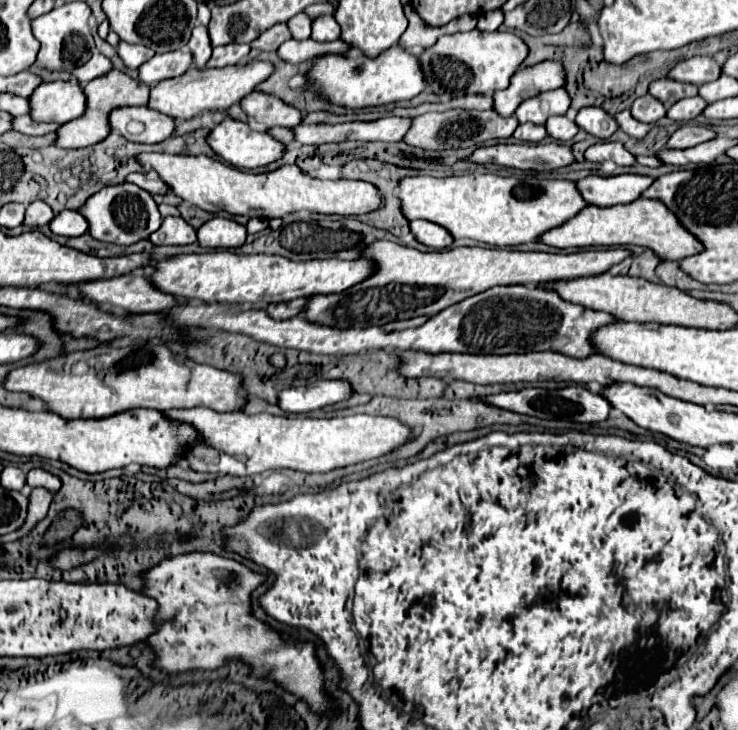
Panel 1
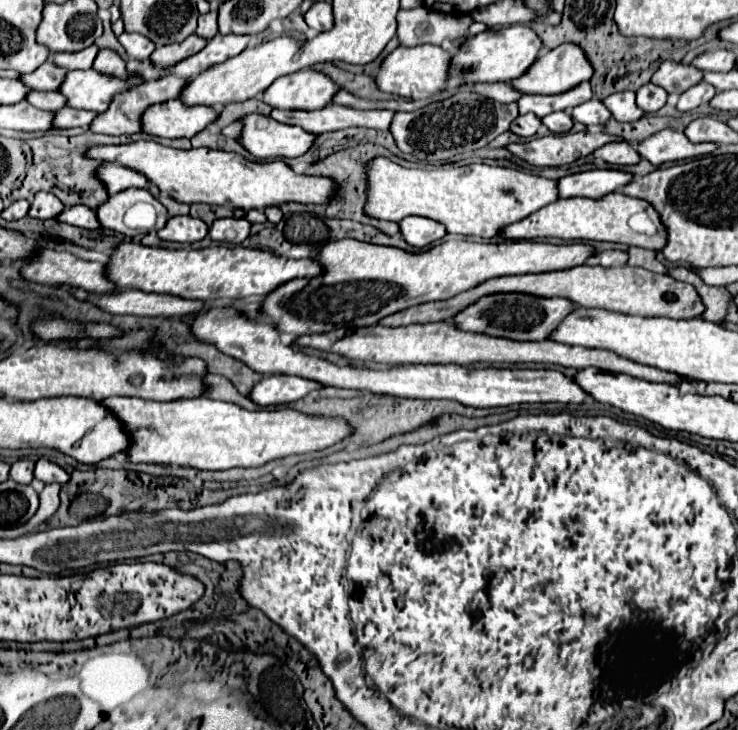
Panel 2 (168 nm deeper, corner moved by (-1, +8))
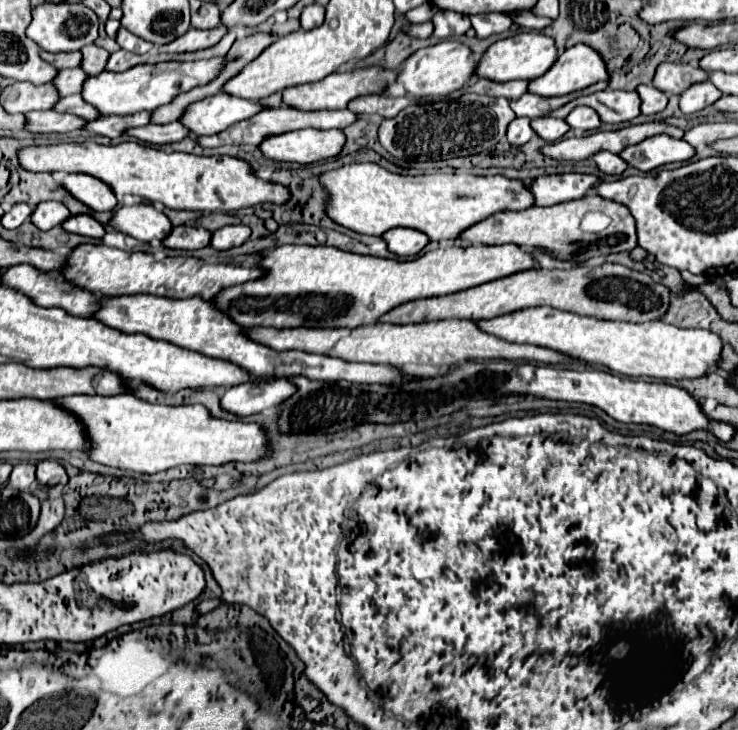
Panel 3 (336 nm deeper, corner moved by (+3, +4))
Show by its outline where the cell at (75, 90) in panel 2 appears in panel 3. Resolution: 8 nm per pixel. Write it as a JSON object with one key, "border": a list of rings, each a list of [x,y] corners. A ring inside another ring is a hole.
{"border":[[[212,57],[188,63],[168,61],[156,65],[136,65],[124,73],[102,71],[84,83],[82,99],[92,103],[102,115],[132,115],[138,111],[154,111],[162,105],[168,105],[172,99],[176,99],[176,95],[210,83],[210,79],[216,79],[220,75],[224,65],[226,57]]]}

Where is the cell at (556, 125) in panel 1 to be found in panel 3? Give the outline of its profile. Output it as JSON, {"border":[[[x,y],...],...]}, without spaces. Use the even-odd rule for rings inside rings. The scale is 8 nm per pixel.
{"border":[[[538,117],[532,121],[532,129],[548,143],[558,141],[570,127],[564,119],[554,119],[554,117]]]}

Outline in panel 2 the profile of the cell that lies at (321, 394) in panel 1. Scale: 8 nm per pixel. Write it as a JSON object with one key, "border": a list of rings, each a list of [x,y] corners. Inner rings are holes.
{"border":[[[268,375],[264,377],[250,393],[250,399],[256,405],[284,405],[298,401],[306,397],[314,389],[322,389],[322,383],[304,379],[304,377],[292,377],[292,375]]]}

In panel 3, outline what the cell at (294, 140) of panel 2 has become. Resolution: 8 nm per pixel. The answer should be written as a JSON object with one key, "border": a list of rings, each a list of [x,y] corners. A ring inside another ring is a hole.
{"border":[[[298,129],[284,135],[274,135],[262,141],[260,149],[266,157],[276,161],[316,163],[336,157],[346,143],[344,131],[336,129]]]}

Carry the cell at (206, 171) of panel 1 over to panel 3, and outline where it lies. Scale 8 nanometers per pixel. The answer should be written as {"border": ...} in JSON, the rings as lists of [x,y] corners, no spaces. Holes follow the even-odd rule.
{"border":[[[94,141],[84,143],[60,143],[44,147],[22,147],[18,151],[18,163],[32,173],[86,173],[112,187],[114,195],[138,195],[150,203],[160,201],[168,209],[188,211],[238,211],[258,203],[282,205],[290,199],[290,191],[282,185],[258,179],[250,165],[236,157],[214,155],[200,157],[188,153],[164,153],[156,147],[126,141],[120,145],[100,145]]]}

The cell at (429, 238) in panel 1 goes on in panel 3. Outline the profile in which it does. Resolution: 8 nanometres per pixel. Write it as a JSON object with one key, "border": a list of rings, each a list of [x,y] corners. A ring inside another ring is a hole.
{"border":[[[396,227],[396,229],[386,231],[382,235],[382,239],[386,241],[388,251],[398,257],[418,255],[428,243],[428,237],[424,233],[420,233],[416,229],[404,229],[404,227]]]}

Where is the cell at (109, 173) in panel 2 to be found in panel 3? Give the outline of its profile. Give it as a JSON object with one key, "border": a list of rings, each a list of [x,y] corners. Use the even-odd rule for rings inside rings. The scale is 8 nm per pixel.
{"border":[[[68,173],[68,175],[60,175],[58,183],[64,189],[68,189],[68,193],[74,199],[84,203],[86,207],[92,207],[92,211],[112,211],[118,203],[112,189],[92,175]]]}

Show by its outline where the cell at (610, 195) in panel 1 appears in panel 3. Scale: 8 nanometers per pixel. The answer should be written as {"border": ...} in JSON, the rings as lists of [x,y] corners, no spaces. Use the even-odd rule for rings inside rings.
{"border":[[[562,173],[562,175],[540,175],[528,187],[532,197],[536,197],[538,207],[550,207],[562,201],[580,199],[590,191],[598,179],[594,175],[582,173]]]}

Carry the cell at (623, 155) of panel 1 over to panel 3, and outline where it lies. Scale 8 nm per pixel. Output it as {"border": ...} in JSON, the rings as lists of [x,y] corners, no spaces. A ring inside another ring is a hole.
{"border":[[[600,151],[594,155],[594,161],[598,165],[598,169],[606,175],[620,175],[626,171],[626,161],[620,157],[620,155],[614,155],[614,153],[608,153],[608,151]]]}

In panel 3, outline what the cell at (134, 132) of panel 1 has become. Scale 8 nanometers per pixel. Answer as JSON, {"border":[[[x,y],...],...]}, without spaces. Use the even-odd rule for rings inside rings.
{"border":[[[218,93],[188,105],[180,121],[194,133],[194,135],[216,135],[230,125],[250,119],[260,111],[268,109],[266,105],[250,99],[240,99],[228,93]]]}

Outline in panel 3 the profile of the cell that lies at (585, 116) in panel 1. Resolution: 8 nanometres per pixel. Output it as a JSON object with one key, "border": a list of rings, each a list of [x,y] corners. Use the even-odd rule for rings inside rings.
{"border":[[[576,107],[568,117],[566,123],[574,129],[574,131],[594,131],[600,127],[600,119],[598,113],[590,107]]]}

